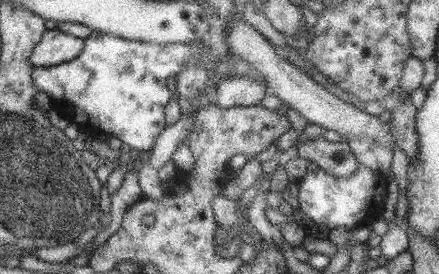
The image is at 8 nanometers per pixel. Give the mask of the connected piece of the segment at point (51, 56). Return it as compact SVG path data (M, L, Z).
M47 30L41 42L34 47L30 55L32 67L48 67L70 62L78 57L84 47L84 39L76 38L59 30Z

